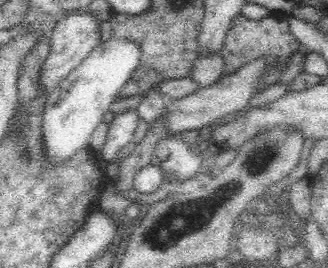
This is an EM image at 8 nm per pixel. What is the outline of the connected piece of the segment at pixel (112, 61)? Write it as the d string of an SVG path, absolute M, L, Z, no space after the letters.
M114 36L101 39L100 43L93 46L87 56L61 79L60 83L51 91L46 111L44 111L44 138L48 142L50 156L55 157L56 160L61 160L72 155L90 140L94 129L103 122L104 113L110 111L111 103L119 96L124 85L134 77L140 61L142 61L142 53L144 50L142 50L140 43L131 37Z

